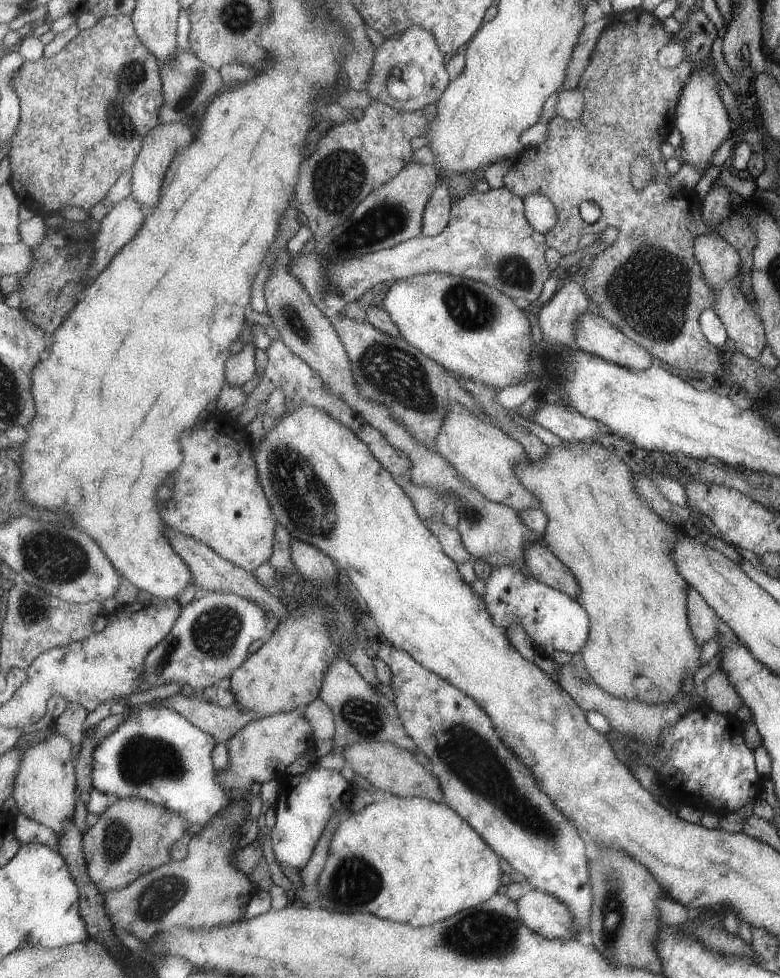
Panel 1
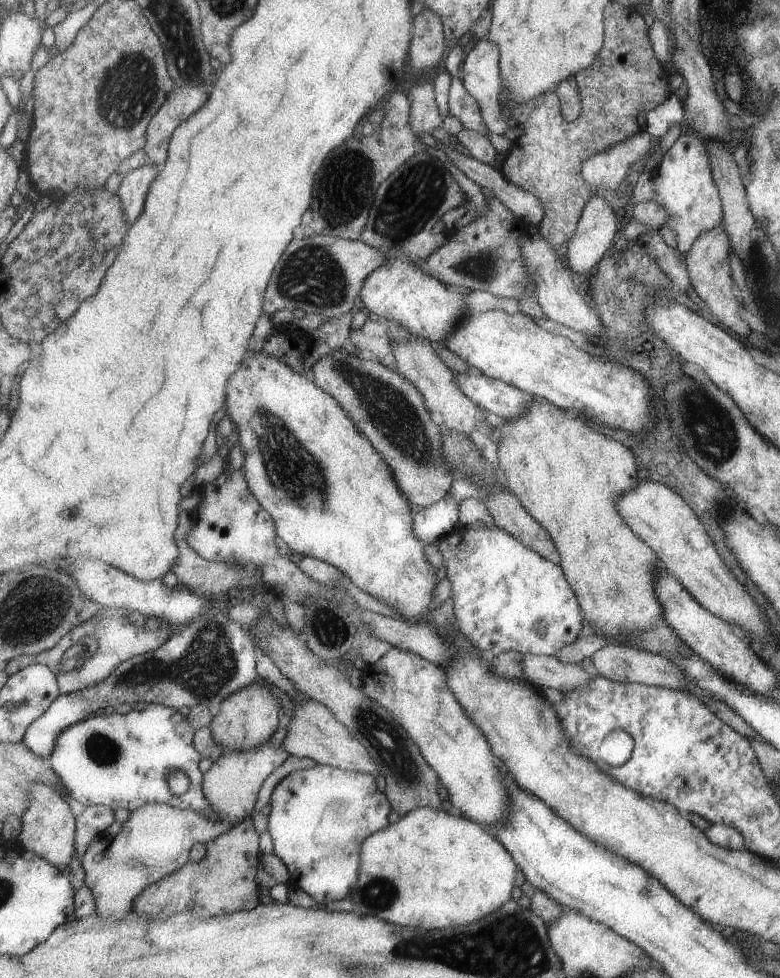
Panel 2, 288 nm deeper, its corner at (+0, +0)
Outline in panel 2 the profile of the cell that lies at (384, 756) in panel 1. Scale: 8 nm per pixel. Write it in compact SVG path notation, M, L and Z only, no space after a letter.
M303 696L303 704L295 704L297 714L295 720L291 720L291 730L287 736L287 750L297 756L297 758L307 758L317 762L319 766L335 766L347 772L357 772L357 774L381 774L381 764L371 756L369 748L361 744L361 740L351 732L349 726L339 722L335 712L329 706L323 706L315 700L309 700Z

